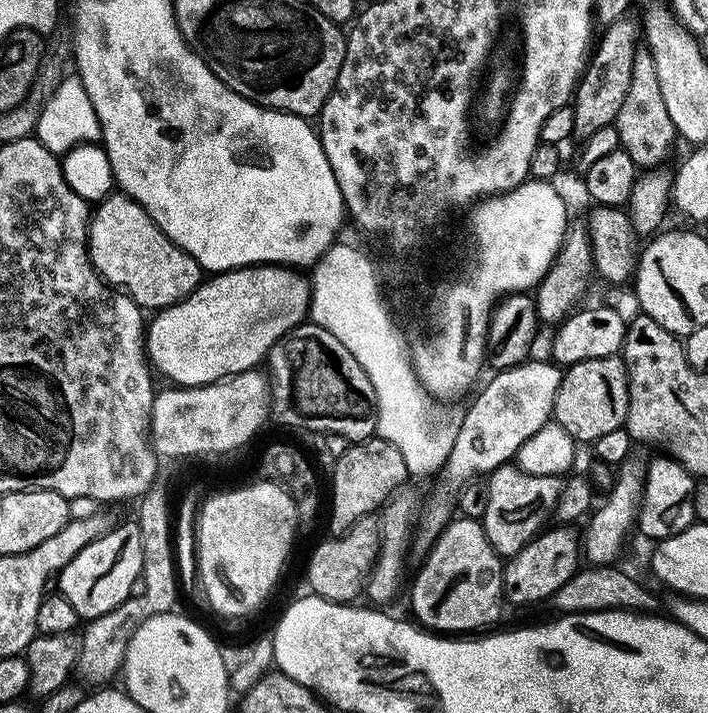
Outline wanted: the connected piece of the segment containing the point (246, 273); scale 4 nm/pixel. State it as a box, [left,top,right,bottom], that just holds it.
[146,266,313,388]

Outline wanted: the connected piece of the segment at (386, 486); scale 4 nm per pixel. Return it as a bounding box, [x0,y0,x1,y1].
[331,438,410,537]

